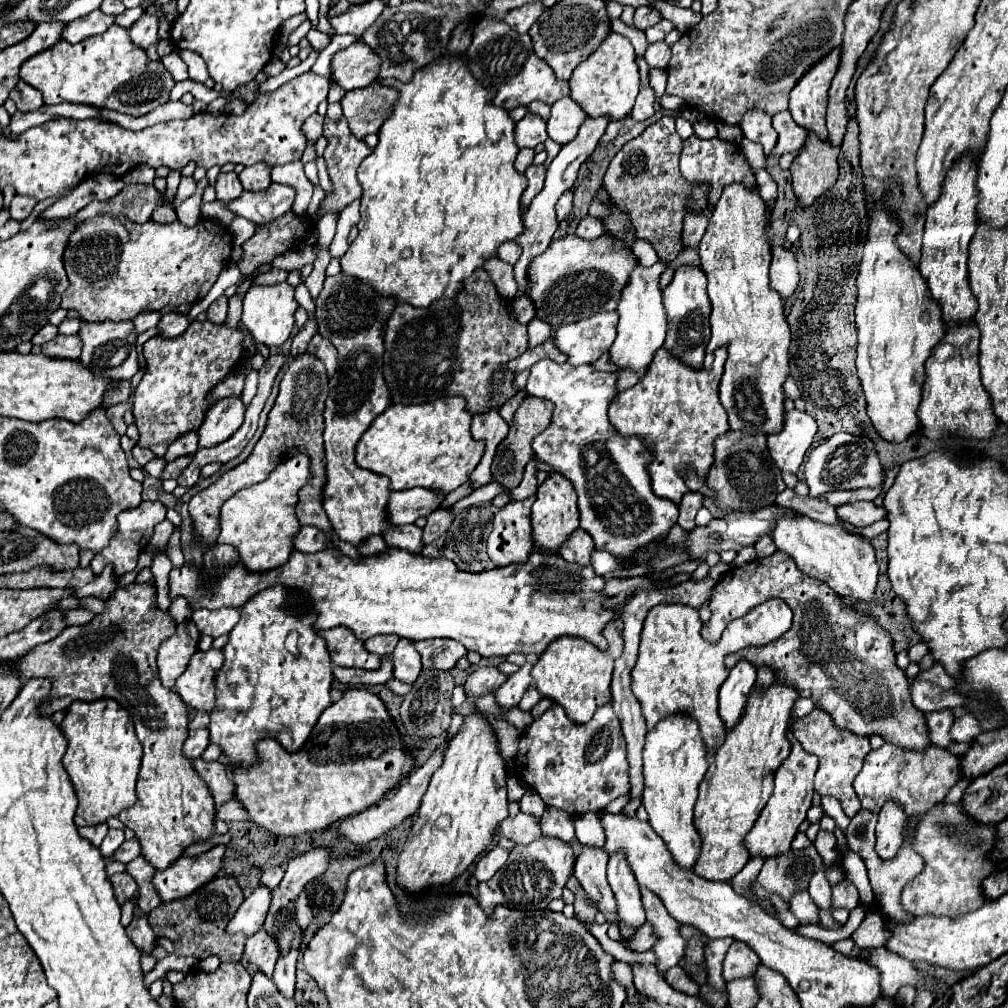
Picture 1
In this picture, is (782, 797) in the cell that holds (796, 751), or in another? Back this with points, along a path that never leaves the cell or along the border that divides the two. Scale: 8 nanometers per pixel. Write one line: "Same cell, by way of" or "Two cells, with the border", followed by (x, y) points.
Same cell, by way of (795, 770), (799, 781), (785, 799)

